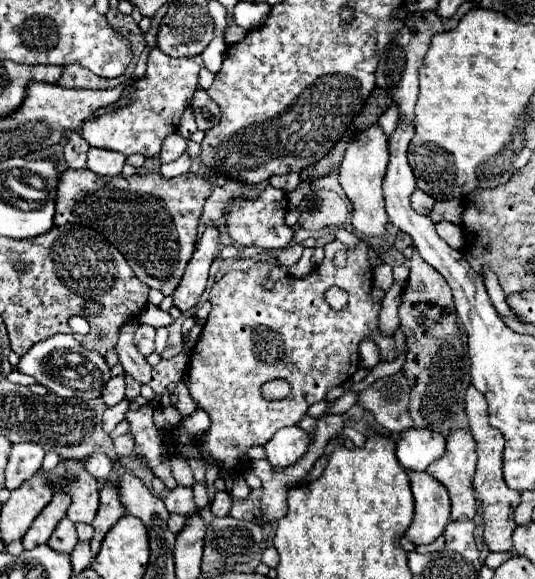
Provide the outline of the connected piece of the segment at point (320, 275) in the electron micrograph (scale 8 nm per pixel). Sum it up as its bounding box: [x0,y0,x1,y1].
[187,240,397,472]

